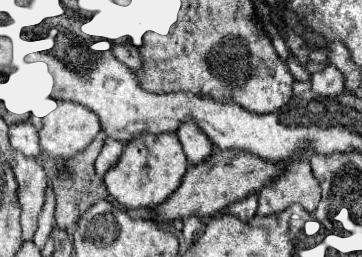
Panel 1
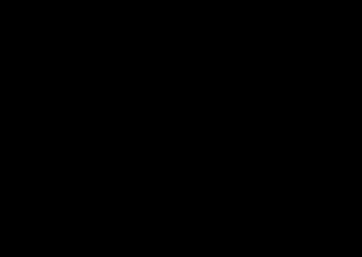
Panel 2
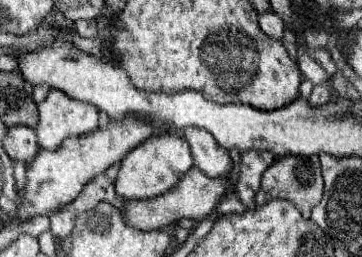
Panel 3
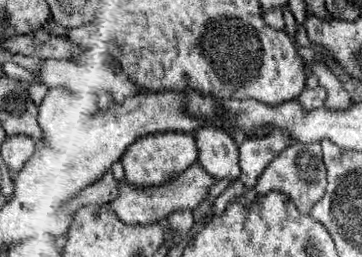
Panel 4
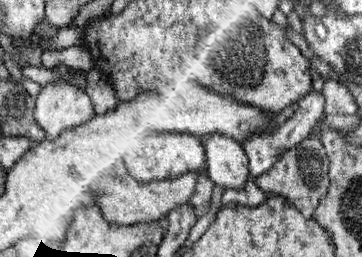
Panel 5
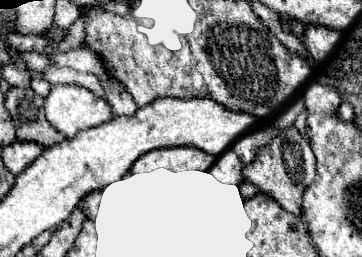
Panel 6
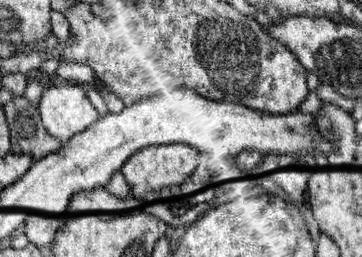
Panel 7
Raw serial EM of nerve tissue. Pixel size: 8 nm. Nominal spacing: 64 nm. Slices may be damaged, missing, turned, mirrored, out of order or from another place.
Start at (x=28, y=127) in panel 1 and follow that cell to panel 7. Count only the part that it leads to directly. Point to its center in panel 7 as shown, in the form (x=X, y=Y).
(x=13, y=167)

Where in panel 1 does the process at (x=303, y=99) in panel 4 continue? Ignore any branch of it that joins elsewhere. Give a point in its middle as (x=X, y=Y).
(x=329, y=81)

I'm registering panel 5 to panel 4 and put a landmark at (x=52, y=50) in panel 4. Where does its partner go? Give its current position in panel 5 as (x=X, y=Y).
(x=49, y=48)

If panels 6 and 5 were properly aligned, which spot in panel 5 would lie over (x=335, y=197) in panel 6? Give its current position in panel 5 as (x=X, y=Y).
(x=348, y=201)

